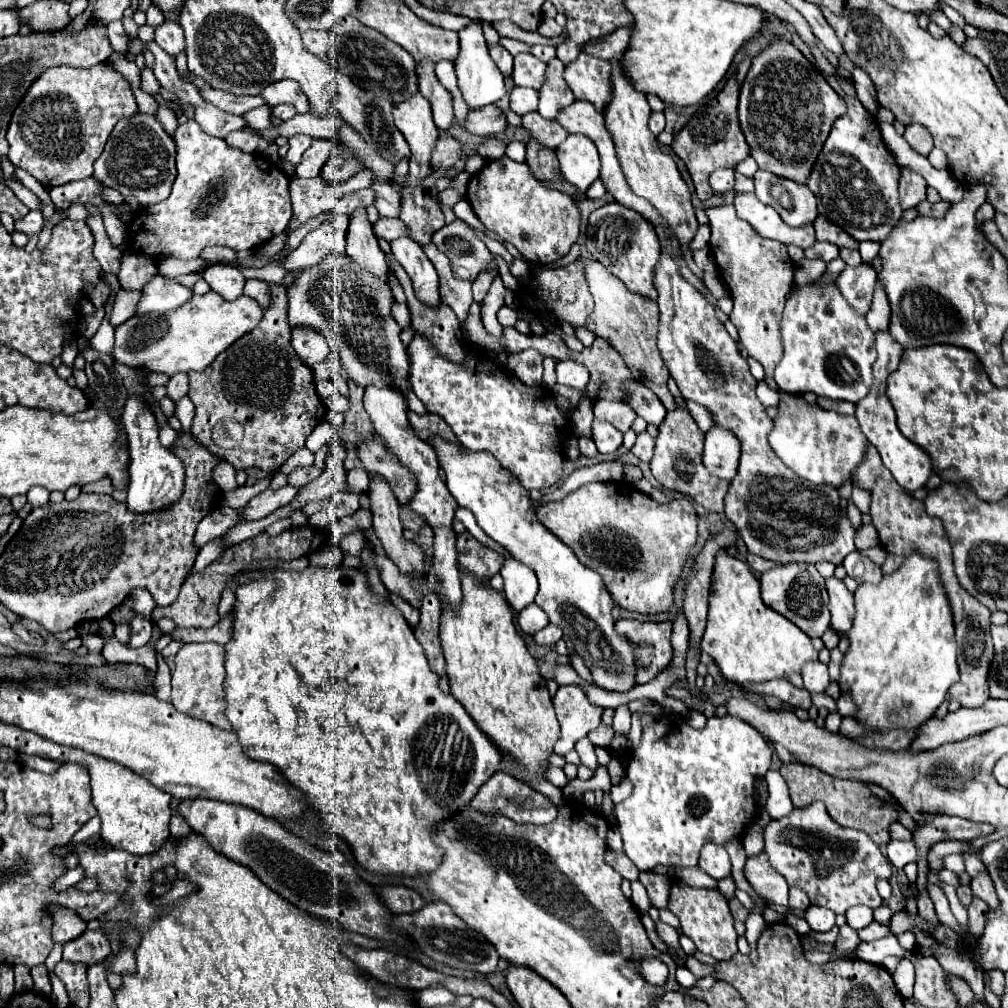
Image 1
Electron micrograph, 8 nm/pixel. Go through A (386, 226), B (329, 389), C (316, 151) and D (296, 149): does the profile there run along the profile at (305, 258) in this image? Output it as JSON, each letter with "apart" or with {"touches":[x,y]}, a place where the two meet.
{"A":"apart","B":"apart","C":"apart","D":"apart"}

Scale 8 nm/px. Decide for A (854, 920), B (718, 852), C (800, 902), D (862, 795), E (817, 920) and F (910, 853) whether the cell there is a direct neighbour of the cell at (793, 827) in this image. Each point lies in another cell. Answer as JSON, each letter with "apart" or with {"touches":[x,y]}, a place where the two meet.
{"A":{"touches":[857,904]},"B":"apart","C":{"touches":[804,890]},"D":{"touches":[839,823]},"E":{"touches":[825,907]},"F":{"touches":[886,856]}}

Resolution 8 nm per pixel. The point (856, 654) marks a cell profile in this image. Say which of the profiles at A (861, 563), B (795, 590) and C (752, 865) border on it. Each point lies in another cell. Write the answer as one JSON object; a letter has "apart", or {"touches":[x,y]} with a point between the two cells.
{"A":{"touches":[872,582]},"B":"apart","C":"apart"}

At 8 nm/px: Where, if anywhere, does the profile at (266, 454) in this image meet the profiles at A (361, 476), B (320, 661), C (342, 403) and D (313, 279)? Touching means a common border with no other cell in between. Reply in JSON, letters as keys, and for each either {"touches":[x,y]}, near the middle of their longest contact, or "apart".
{"A":"apart","B":"apart","C":{"touches":[325,405]},"D":{"touches":[285,308]}}

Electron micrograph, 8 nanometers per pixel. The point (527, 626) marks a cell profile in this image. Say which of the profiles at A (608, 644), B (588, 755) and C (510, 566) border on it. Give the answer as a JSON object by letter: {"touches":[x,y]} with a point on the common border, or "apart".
{"A":{"touches":[543,611]},"B":"apart","C":{"touches":[526,607]}}

